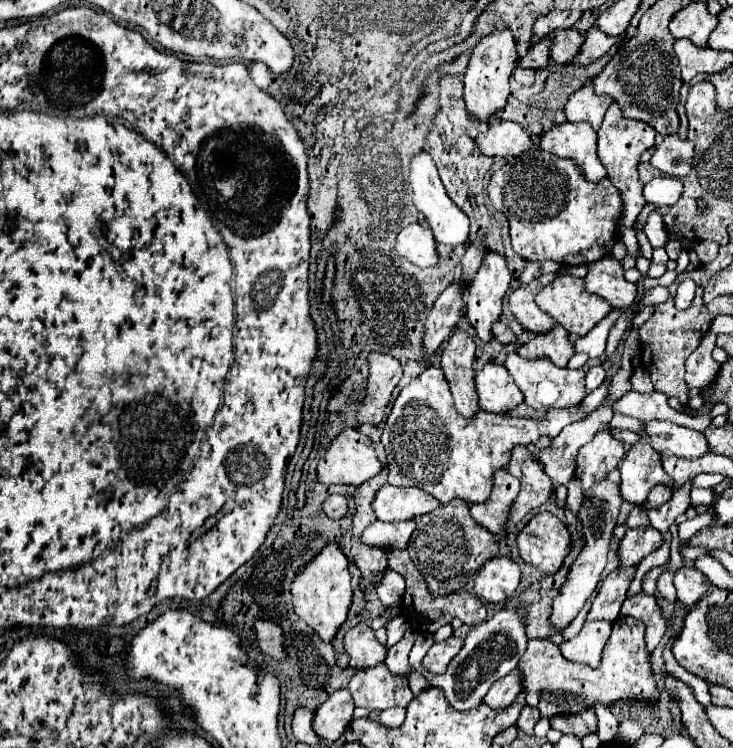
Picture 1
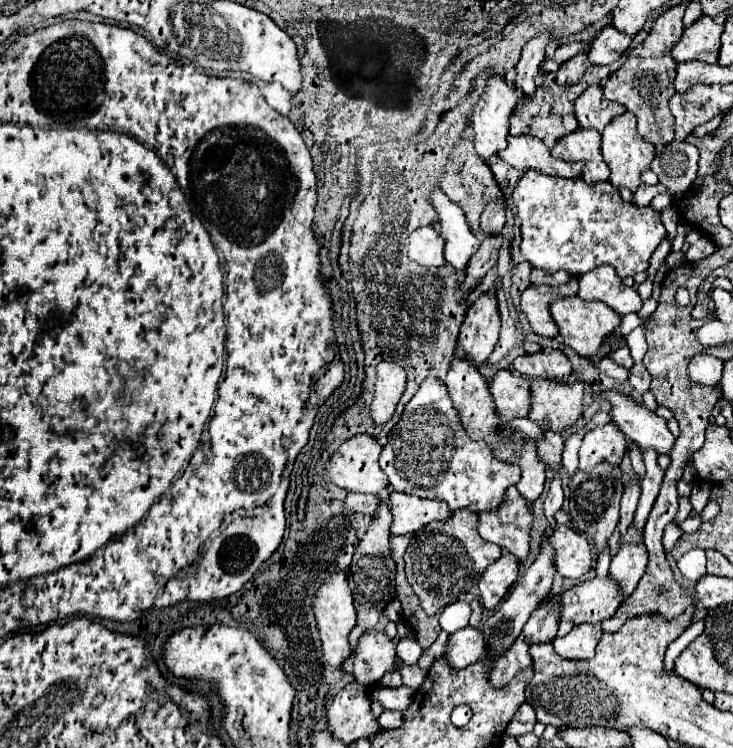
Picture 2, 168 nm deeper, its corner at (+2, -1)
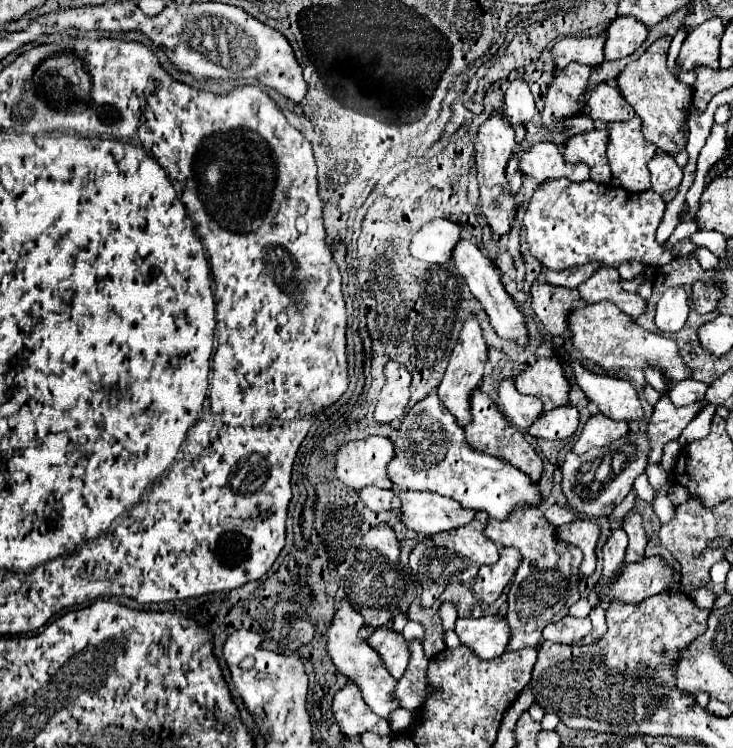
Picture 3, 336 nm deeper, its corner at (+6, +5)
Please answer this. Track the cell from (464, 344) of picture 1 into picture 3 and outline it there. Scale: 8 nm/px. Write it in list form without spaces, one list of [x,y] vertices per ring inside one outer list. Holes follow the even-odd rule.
[[[481,390],[473,392],[471,414],[473,414],[473,422],[469,426],[465,426],[467,442],[469,442],[471,448],[475,448],[479,452],[485,452],[485,454],[491,454],[491,456],[497,456],[497,458],[513,464],[515,468],[521,468],[531,478],[531,482],[537,482],[541,478],[541,470],[543,470],[541,458],[533,450],[533,446],[525,440],[525,436],[505,420],[503,412],[493,404],[489,394],[485,394]]]

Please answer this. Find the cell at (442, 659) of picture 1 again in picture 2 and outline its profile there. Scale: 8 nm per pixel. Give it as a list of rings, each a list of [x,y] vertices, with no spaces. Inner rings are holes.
[[[467,626],[463,630],[457,630],[455,634],[449,636],[443,656],[457,670],[461,670],[469,664],[475,664],[477,660],[483,660],[485,642],[483,642],[481,632],[477,628],[471,628],[471,626]]]

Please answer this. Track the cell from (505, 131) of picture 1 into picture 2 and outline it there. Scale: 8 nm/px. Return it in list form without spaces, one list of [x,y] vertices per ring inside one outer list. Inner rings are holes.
[[[507,136],[507,148],[503,148],[497,154],[503,162],[511,164],[515,170],[525,172],[527,168],[535,168],[543,174],[551,174],[551,176],[563,176],[563,178],[577,178],[581,174],[581,164],[573,162],[565,162],[565,160],[557,160],[551,156],[549,148],[533,138],[533,136]]]

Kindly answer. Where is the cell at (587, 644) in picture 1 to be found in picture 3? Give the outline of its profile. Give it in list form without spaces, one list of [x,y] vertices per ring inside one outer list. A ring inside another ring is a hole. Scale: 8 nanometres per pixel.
[[[565,616],[559,622],[545,626],[543,640],[551,640],[551,642],[559,642],[559,644],[573,644],[573,642],[581,640],[585,634],[589,634],[589,630],[591,630],[589,618]]]

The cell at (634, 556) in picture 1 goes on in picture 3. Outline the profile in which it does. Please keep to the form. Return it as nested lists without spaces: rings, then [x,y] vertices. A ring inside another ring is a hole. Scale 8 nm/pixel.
[[[661,396],[661,400],[655,404],[655,412],[649,422],[649,442],[651,442],[651,452],[649,452],[649,462],[657,464],[661,462],[663,456],[663,446],[671,440],[677,440],[683,428],[699,414],[699,410],[707,404],[707,400],[699,400],[687,406],[675,406],[669,396]]]

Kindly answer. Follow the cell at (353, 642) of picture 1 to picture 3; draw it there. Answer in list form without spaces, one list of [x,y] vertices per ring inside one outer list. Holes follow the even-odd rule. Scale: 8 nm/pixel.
[[[379,628],[367,638],[367,642],[371,648],[375,648],[379,652],[379,656],[383,658],[391,676],[399,680],[403,676],[403,672],[409,664],[409,656],[411,656],[407,640],[403,640],[403,636],[397,634],[395,630]]]

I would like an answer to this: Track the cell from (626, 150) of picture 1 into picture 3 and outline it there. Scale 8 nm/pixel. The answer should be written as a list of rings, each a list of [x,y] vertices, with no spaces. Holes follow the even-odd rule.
[[[635,116],[629,122],[613,122],[609,128],[607,158],[613,178],[629,192],[645,192],[651,188],[647,164],[655,156],[657,148],[649,144],[641,134],[641,120]]]

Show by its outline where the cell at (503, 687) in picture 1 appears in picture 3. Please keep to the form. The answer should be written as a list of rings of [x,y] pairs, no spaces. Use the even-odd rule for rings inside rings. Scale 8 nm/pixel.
[[[535,506],[521,508],[507,520],[491,518],[485,528],[485,536],[497,546],[513,546],[523,554],[523,562],[517,568],[515,580],[507,594],[507,622],[513,634],[507,650],[537,646],[543,628],[567,616],[571,604],[575,604],[581,596],[579,566],[583,562],[583,552],[571,544],[559,542],[555,536],[555,526]]]

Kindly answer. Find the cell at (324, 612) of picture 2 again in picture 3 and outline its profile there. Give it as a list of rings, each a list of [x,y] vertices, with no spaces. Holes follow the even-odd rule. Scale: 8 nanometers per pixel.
[[[343,600],[341,606],[339,606],[339,610],[335,612],[333,624],[329,626],[329,632],[327,632],[327,650],[329,650],[329,656],[331,656],[333,664],[337,666],[337,670],[343,676],[347,676],[349,680],[353,680],[361,688],[367,706],[377,716],[389,720],[389,714],[393,710],[401,708],[401,704],[395,698],[395,684],[397,684],[397,680],[389,674],[389,670],[385,668],[385,664],[381,662],[381,656],[371,646],[367,646],[365,638],[359,638],[359,628],[361,626],[363,626],[361,614],[357,614],[349,606],[349,602]]]

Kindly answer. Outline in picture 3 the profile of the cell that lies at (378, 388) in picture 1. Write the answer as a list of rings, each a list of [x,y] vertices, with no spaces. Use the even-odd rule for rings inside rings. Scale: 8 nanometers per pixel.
[[[389,362],[385,366],[387,384],[381,390],[377,408],[375,408],[375,420],[389,424],[393,420],[401,420],[407,404],[409,404],[409,386],[411,386],[411,374],[407,368],[399,362]]]

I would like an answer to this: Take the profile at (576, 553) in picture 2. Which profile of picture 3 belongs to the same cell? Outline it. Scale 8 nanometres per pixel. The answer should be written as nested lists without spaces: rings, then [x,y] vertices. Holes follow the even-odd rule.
[[[575,520],[571,524],[563,524],[557,528],[557,536],[563,542],[569,542],[583,550],[583,554],[585,554],[585,560],[581,564],[583,576],[591,576],[595,572],[595,564],[597,564],[595,546],[597,546],[599,534],[601,534],[599,526],[591,520]]]

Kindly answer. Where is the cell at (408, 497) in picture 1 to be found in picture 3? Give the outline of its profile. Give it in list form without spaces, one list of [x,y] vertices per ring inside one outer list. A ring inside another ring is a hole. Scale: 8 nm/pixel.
[[[429,490],[399,492],[397,498],[401,500],[401,520],[407,524],[407,528],[427,536],[461,528],[475,518],[473,510],[465,510],[453,498],[445,498]]]

